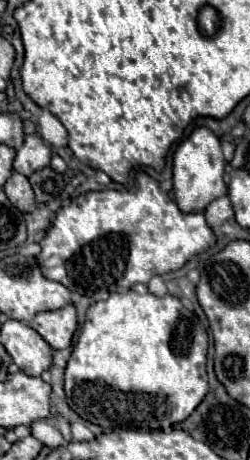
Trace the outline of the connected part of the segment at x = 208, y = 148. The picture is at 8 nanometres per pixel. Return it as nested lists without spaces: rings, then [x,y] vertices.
[[[196,127],[174,153],[174,199],[178,201],[178,207],[186,213],[204,211],[208,203],[226,195],[228,187],[224,183],[224,173],[226,161],[220,139],[208,127]]]

